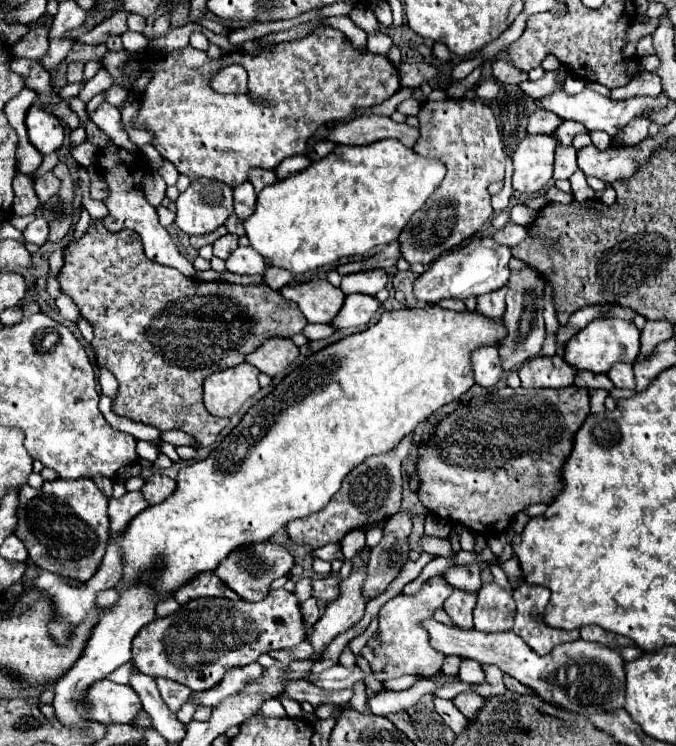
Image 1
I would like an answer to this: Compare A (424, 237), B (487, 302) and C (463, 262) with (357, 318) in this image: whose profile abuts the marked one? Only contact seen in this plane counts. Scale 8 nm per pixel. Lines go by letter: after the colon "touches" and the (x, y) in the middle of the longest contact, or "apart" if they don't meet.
A: apart
B: apart
C: apart

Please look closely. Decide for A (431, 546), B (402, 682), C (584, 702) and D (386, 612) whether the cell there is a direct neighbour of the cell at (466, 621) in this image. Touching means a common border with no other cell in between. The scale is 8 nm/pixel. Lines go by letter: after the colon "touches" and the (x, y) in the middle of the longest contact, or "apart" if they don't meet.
A: apart
B: apart
C: touches (463, 628)
D: touches (447, 598)

